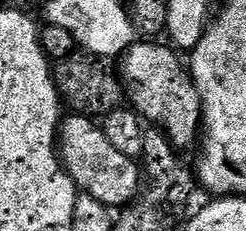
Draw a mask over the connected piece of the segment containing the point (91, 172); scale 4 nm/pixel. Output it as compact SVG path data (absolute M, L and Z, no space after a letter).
M68 113L59 124L57 149L67 175L84 195L108 208L130 206L141 193L141 166L136 159L117 152L105 136L102 125L86 114Z

